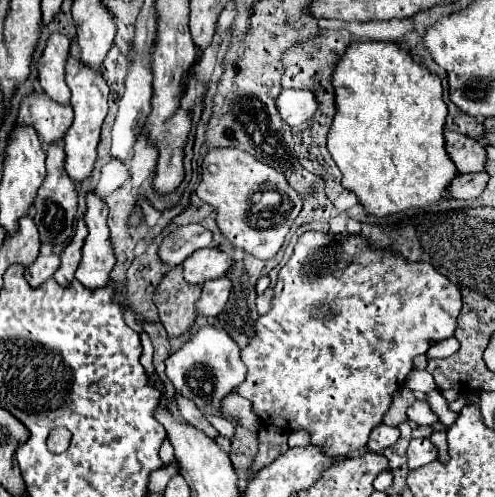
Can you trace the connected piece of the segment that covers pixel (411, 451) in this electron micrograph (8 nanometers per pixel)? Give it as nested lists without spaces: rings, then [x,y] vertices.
[[[414,438],[410,440],[406,456],[408,456],[410,470],[414,470],[414,468],[420,468],[424,464],[438,460],[438,448],[428,438]]]

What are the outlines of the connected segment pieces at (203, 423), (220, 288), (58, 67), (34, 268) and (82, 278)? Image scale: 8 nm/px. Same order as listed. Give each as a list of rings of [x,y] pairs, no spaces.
[[[176,394],[176,404],[178,404],[180,416],[182,416],[190,426],[194,426],[196,430],[204,432],[208,438],[216,440],[216,436],[218,436],[216,428],[198,412],[198,408],[194,408],[194,402],[192,402],[192,400],[186,400],[184,396],[178,396],[178,394]]]
[[[228,278],[210,280],[202,286],[202,298],[198,300],[198,314],[218,316],[232,294],[232,282]]]
[[[52,34],[48,46],[38,62],[40,86],[56,104],[70,104],[70,88],[66,84],[66,56],[70,54],[70,40],[62,34]]]
[[[50,254],[50,256],[38,256],[38,260],[24,270],[24,278],[28,280],[28,284],[32,288],[42,286],[46,280],[50,280],[54,276],[54,272],[60,268],[60,258]]]
[[[92,192],[86,198],[88,212],[84,216],[88,226],[88,236],[82,248],[82,262],[76,270],[76,280],[86,288],[104,288],[110,282],[110,272],[116,264],[114,248],[110,242],[110,230],[106,224],[108,206]]]

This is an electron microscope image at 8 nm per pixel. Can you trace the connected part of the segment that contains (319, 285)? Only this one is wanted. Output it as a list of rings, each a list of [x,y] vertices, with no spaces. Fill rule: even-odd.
[[[304,232],[298,242],[294,244],[294,252],[290,260],[282,266],[278,272],[278,282],[274,286],[274,298],[272,308],[264,316],[258,318],[256,324],[256,338],[250,340],[250,344],[242,350],[242,362],[246,364],[248,372],[244,382],[234,390],[236,394],[248,398],[254,406],[254,412],[262,418],[262,422],[280,426],[284,424],[288,430],[302,428],[310,434],[310,442],[322,446],[332,456],[348,456],[350,452],[356,452],[366,446],[370,432],[382,424],[384,414],[388,412],[392,404],[392,396],[396,390],[404,386],[406,374],[412,370],[412,360],[418,354],[424,354],[434,342],[442,342],[450,336],[454,336],[456,330],[456,318],[462,308],[462,292],[456,284],[452,284],[446,276],[442,276],[438,270],[434,270],[428,262],[406,262],[402,256],[390,254],[390,252],[376,252],[366,246],[362,236],[330,236],[322,232]]]

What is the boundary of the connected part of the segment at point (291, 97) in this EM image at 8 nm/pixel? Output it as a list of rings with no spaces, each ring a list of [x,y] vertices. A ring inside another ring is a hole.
[[[284,88],[278,96],[278,112],[288,126],[298,126],[310,120],[318,110],[314,92],[304,88]]]

